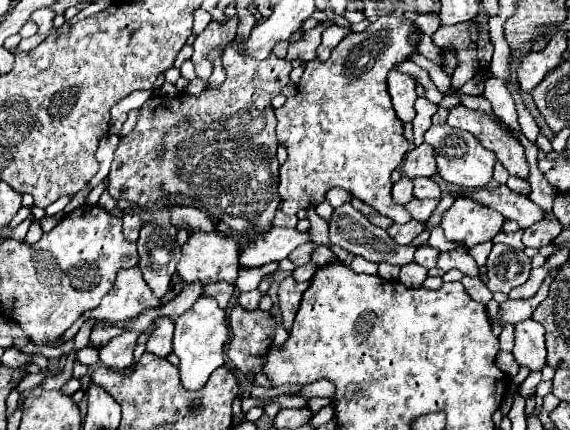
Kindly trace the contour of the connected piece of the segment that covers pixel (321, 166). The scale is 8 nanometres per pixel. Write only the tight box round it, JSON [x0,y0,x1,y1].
[276,16,420,224]

